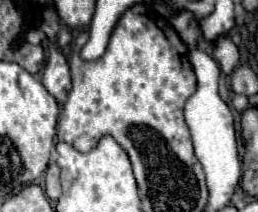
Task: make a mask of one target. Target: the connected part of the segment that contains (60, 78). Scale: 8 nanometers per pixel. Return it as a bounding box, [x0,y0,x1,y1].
[43,39,71,103]

